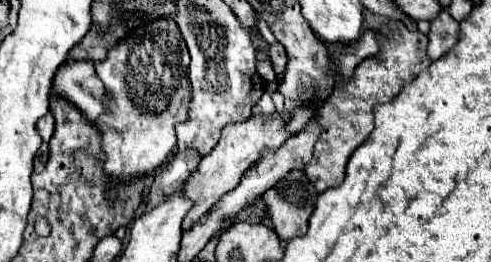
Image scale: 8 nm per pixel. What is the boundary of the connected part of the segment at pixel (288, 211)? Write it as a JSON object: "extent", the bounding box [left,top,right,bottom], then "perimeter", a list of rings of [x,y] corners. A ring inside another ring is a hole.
{"extent":[263,170,317,240],"perimeter":[[[291,170],[263,194],[267,214],[281,240],[291,240],[307,232],[307,222],[315,210],[317,190],[301,170]]]}

